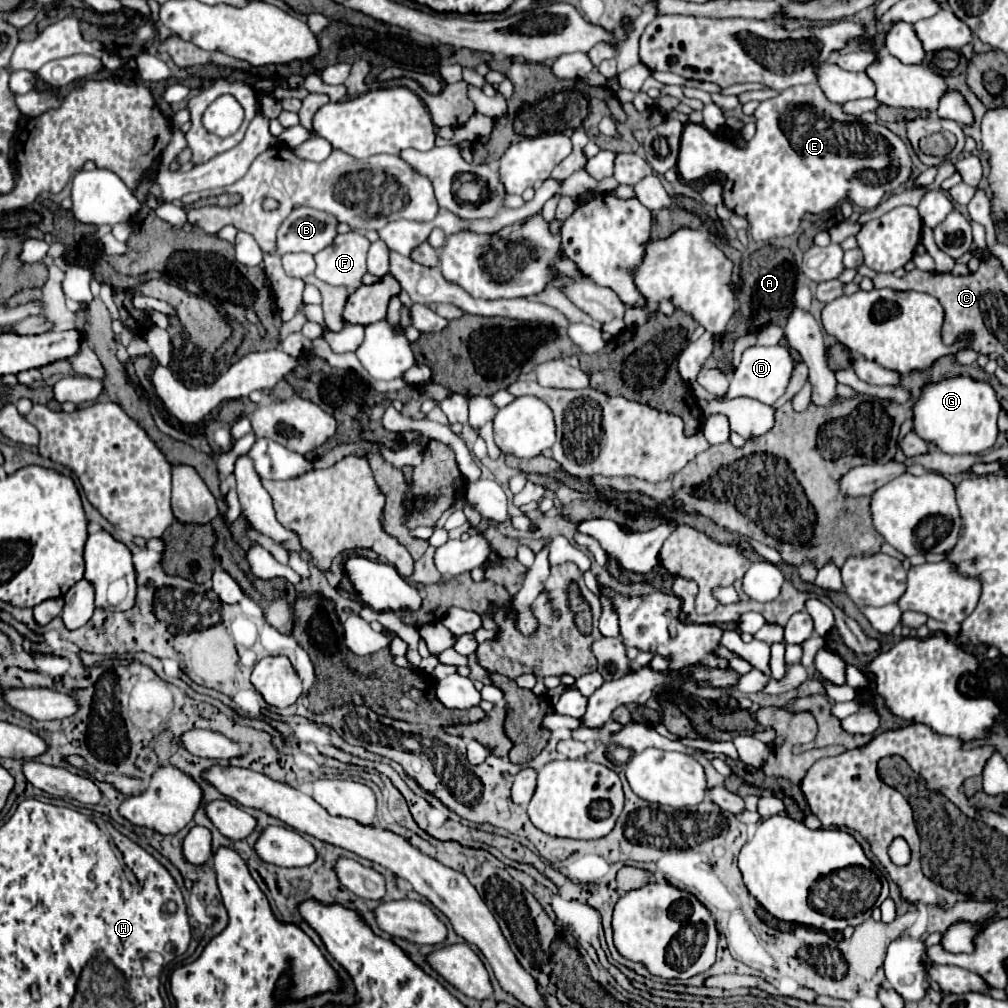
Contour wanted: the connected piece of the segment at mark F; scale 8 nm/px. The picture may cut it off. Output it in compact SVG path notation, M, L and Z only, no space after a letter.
M361 233L337 235L331 247L315 255L315 275L329 285L343 285L355 291L363 285L361 279L367 273L367 251L369 241Z

